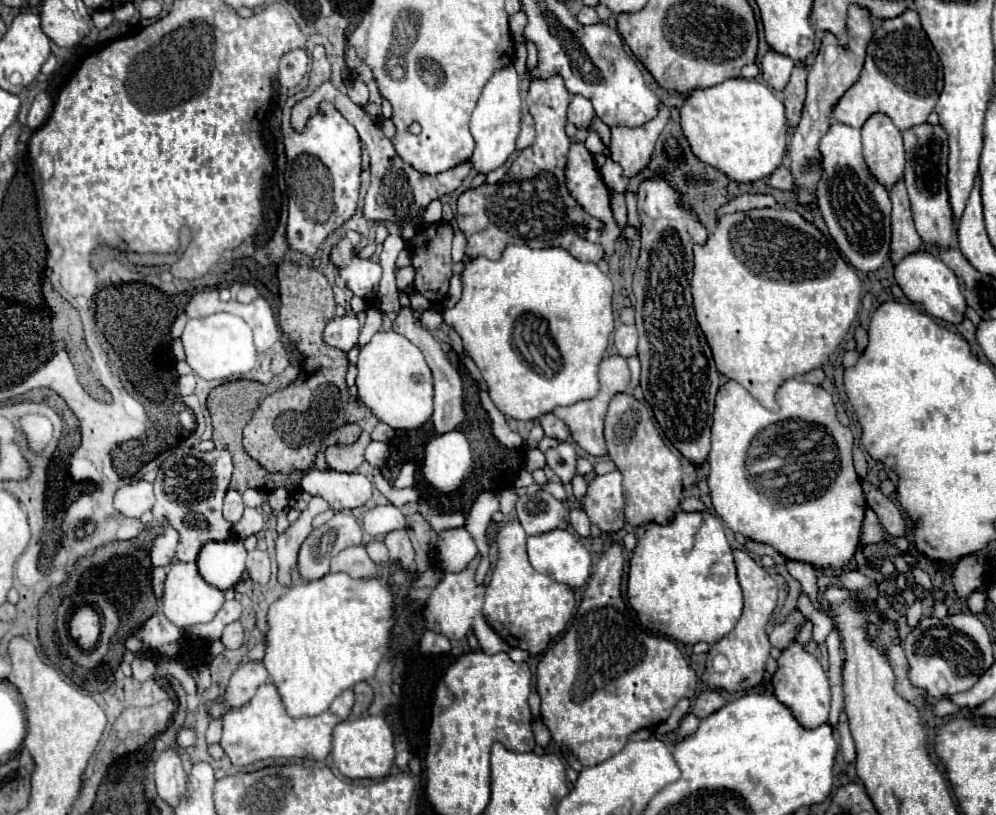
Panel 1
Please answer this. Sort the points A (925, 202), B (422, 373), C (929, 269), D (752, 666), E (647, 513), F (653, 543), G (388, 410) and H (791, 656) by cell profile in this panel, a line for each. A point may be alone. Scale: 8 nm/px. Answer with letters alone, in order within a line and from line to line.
A
B G
C
D
E
F
H

